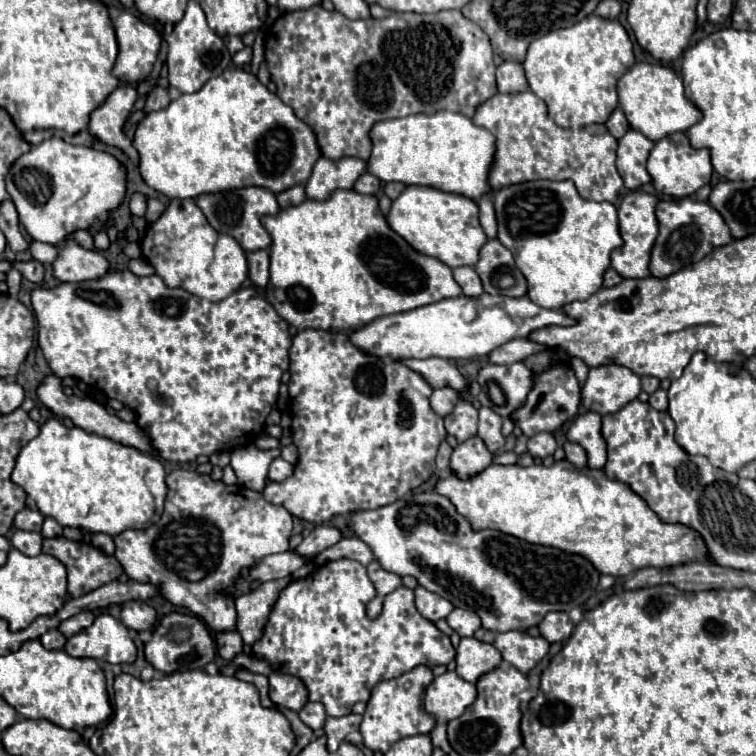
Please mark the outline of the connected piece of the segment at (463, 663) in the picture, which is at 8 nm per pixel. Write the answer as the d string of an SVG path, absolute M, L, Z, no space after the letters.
M463 637L457 649L457 673L469 681L469 683L477 683L479 677L483 677L485 673L493 671L499 667L501 663L501 653L483 641L477 641L475 637Z

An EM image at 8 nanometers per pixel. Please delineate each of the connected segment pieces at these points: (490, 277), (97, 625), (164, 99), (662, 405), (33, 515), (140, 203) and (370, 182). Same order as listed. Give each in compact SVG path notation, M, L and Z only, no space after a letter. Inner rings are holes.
M491 239L483 245L475 271L483 281L485 293L489 295L527 295L527 281L517 269L513 253L505 245L501 245L499 239Z
M107 613L95 617L87 629L69 637L65 651L71 657L105 659L109 663L133 663L137 655L127 627Z
M155 87L149 91L147 95L147 101L145 101L145 107L143 107L143 113L151 113L151 111L159 111L159 109L165 109L167 105L171 103L171 97L169 93L163 89L163 87Z
M657 389L651 397L649 397L649 405L657 411L667 411L667 391Z
M23 509L17 513L15 517L15 529L23 529L23 531L35 531L35 533L41 533L41 527L43 527L43 515L39 511L31 511L31 509Z
M133 193L131 201L129 201L129 209L131 209L133 215L145 217L145 211L147 211L147 201L145 201L145 197L143 197L141 193Z
M363 173L359 179L357 179L357 183L355 183L355 191L357 193L369 193L369 195L375 195L375 193L379 193L379 189L383 187L383 183L381 183L381 179L377 179L375 175L371 175L371 173Z

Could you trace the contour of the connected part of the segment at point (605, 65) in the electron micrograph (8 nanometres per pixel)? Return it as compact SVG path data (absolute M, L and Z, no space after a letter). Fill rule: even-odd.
M589 15L567 29L535 39L523 61L531 91L549 107L549 119L575 129L605 123L617 107L617 81L635 63L633 43L619 21Z

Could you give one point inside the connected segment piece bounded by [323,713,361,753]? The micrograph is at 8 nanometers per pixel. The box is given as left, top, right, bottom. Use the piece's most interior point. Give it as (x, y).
(336, 728)

